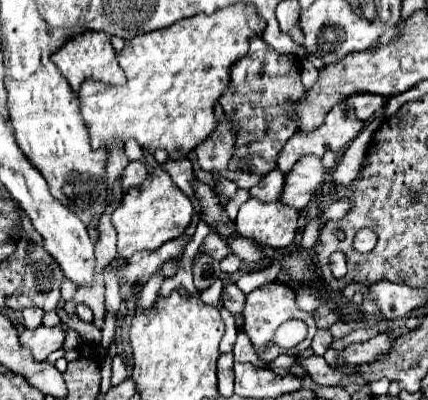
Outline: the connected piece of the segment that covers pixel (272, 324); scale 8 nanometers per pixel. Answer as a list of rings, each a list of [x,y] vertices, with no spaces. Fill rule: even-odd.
[[[272,281],[272,283],[268,283],[268,285],[264,285],[264,287],[254,289],[254,291],[246,297],[244,327],[242,327],[242,329],[244,329],[244,333],[248,335],[248,339],[252,341],[252,345],[254,345],[254,349],[256,349],[258,357],[264,359],[264,361],[274,361],[274,359],[276,359],[278,355],[282,355],[282,353],[294,355],[294,353],[298,353],[298,351],[308,349],[310,343],[312,343],[312,337],[314,337],[314,333],[316,333],[316,323],[314,323],[314,317],[312,317],[310,313],[298,309],[298,305],[296,305],[296,293],[292,291],[290,285],[286,285],[286,283],[282,283],[282,281]],[[290,319],[300,319],[300,321],[304,321],[304,323],[308,325],[308,337],[306,337],[298,347],[294,347],[294,349],[282,349],[282,347],[278,347],[278,345],[272,343],[272,337],[274,337],[274,331],[276,331],[282,323],[286,323],[286,321],[290,321]]]

